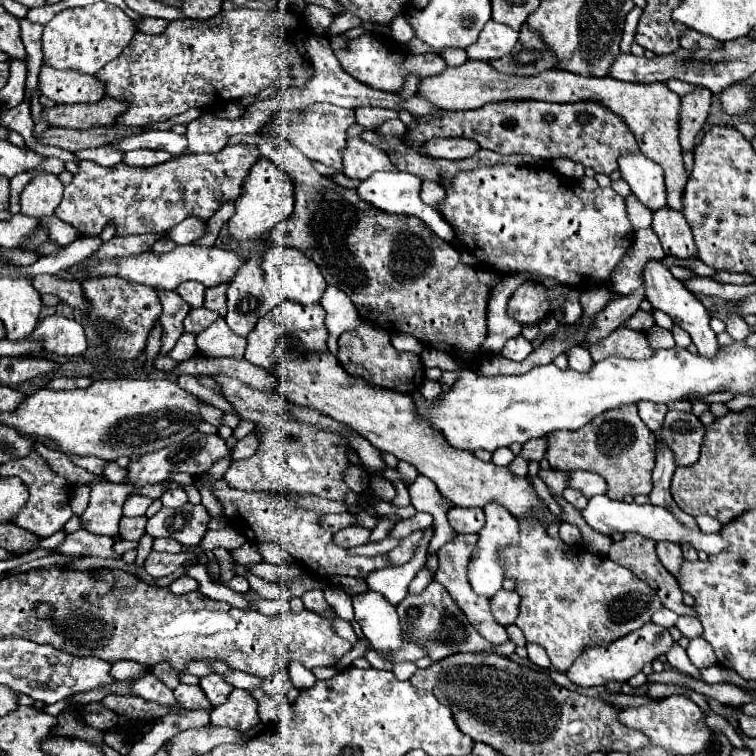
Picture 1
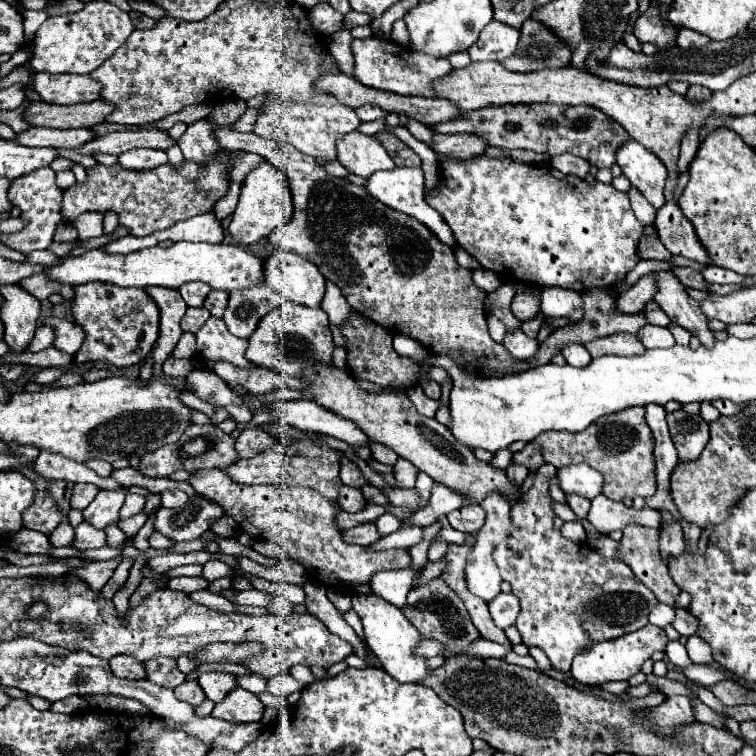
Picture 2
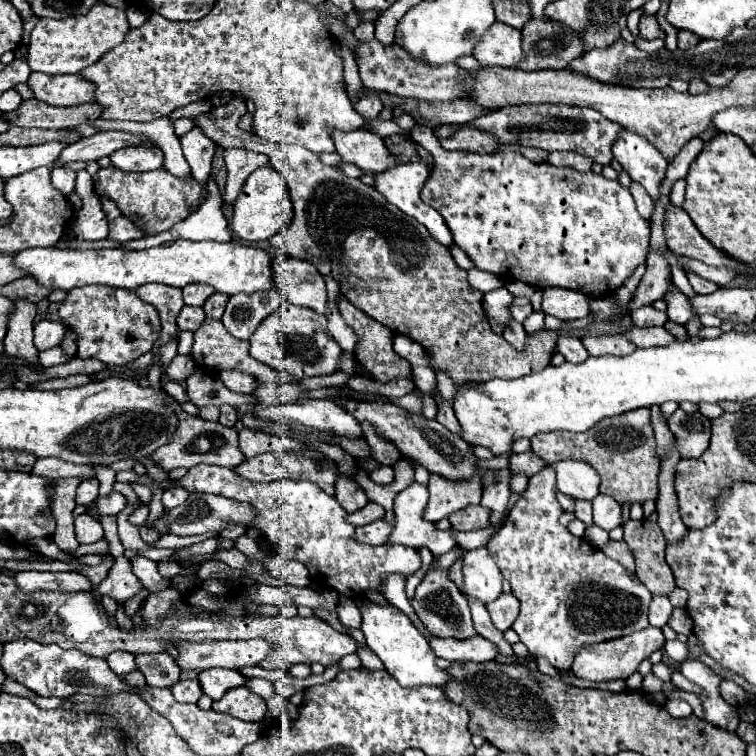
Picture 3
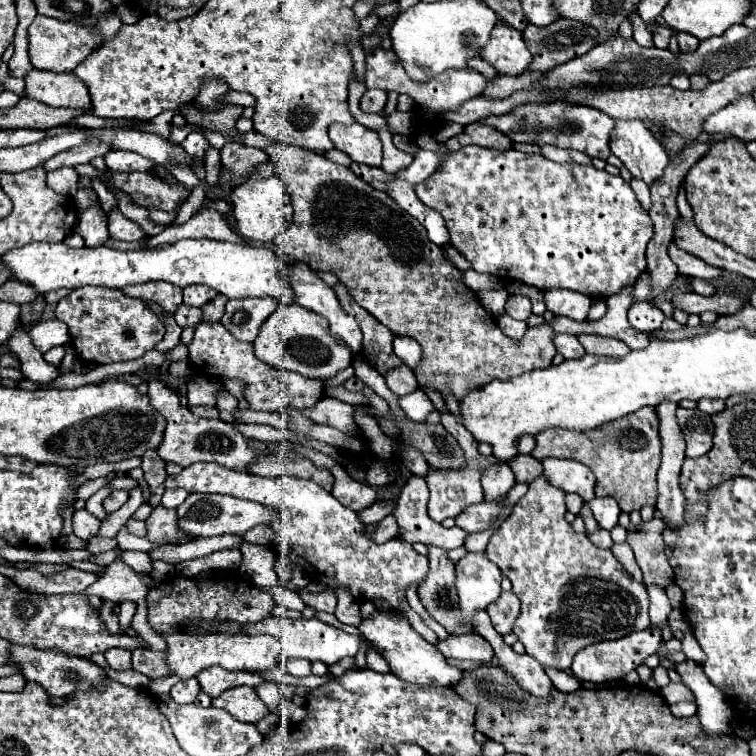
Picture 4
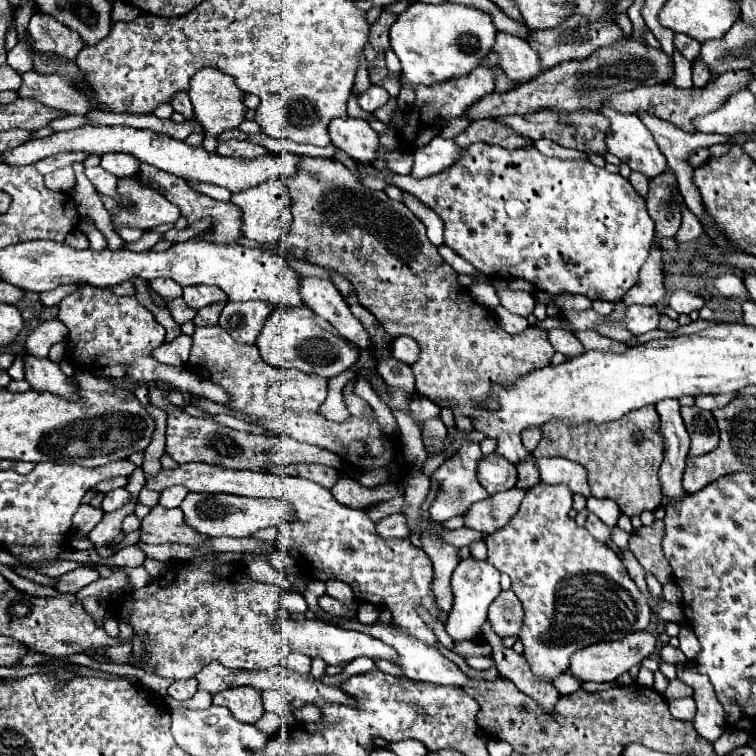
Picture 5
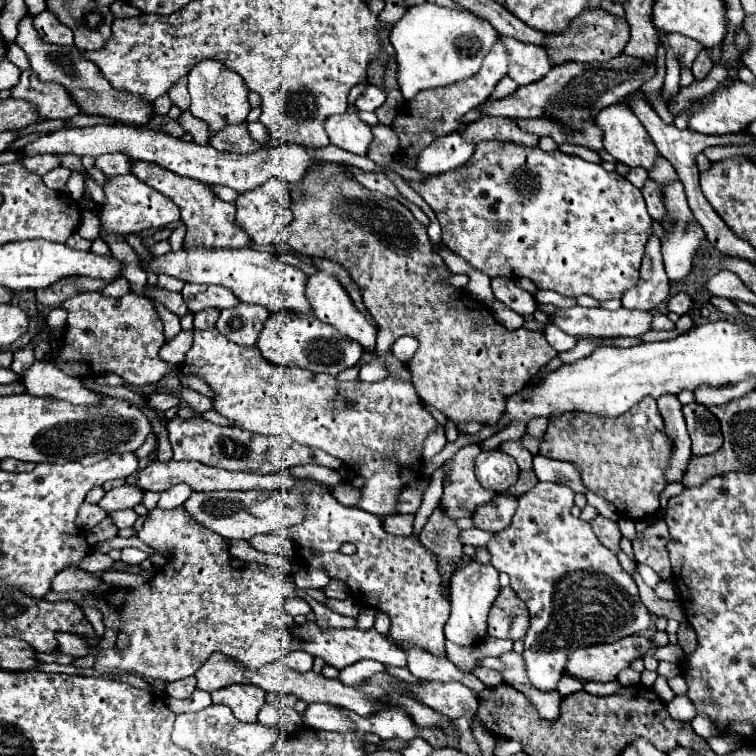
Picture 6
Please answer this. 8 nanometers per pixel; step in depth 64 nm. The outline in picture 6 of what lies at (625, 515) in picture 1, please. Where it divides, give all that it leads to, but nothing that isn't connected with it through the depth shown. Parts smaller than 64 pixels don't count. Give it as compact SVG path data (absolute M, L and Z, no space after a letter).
M586 492L586 498L588 498L588 504L592 504L592 506L598 510L600 516L606 516L606 518L610 518L610 520L618 520L616 510L614 510L614 506L612 506L608 500L596 496L594 492Z

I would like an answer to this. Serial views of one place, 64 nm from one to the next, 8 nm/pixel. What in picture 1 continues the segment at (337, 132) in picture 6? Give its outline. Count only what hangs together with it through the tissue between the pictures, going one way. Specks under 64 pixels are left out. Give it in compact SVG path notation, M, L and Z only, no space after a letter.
M348 136L346 148L342 148L340 154L344 160L344 174L350 178L366 180L372 172L396 170L384 150L368 144L360 136Z

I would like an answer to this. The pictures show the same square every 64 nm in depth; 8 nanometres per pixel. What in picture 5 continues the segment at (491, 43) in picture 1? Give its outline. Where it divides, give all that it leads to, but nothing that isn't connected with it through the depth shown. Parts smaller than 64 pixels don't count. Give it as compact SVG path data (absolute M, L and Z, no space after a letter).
M498 32L492 50L498 52L504 74L516 84L522 84L524 80L532 80L540 76L540 72L544 70L540 64L540 56L530 48L526 40L514 34Z

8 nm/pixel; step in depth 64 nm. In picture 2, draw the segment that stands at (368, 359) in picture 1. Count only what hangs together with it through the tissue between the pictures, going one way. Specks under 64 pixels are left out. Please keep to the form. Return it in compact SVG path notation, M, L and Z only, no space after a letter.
M352 312L348 320L344 322L344 336L348 338L348 366L354 374L354 378L370 380L380 386L398 386L398 388L412 388L418 384L418 366L404 356L398 356L392 348L392 334L382 328L380 324L368 320L366 316L360 316L358 312Z

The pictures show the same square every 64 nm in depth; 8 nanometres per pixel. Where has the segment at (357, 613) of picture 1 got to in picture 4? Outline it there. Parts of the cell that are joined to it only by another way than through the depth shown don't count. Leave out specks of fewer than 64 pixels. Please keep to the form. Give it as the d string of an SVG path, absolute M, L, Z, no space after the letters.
M377 609L370 619L358 624L358 630L388 660L392 674L396 674L404 682L420 684L420 686L456 686L462 678L462 670L450 666L448 660L438 652L438 648L426 642L410 626L410 622L406 618L400 618L397 612Z

